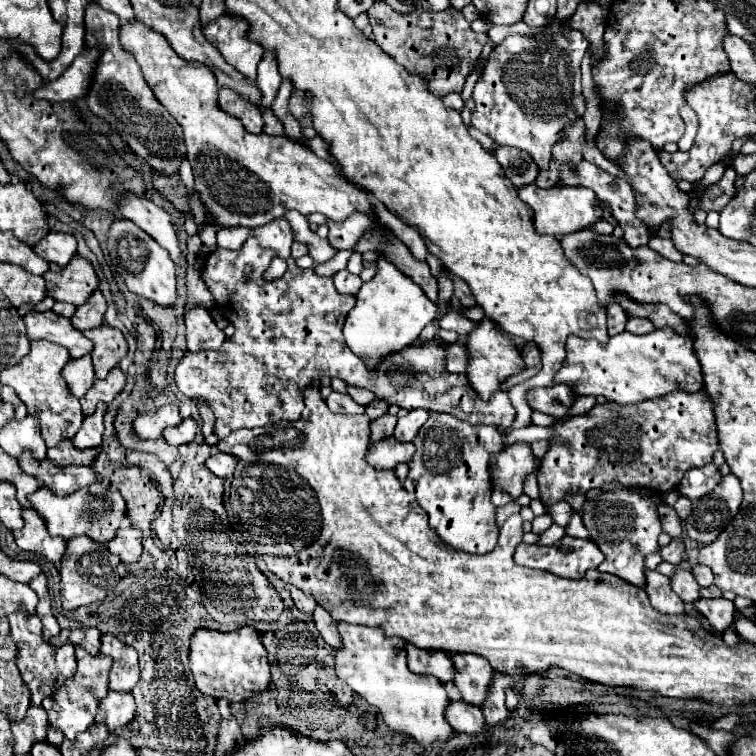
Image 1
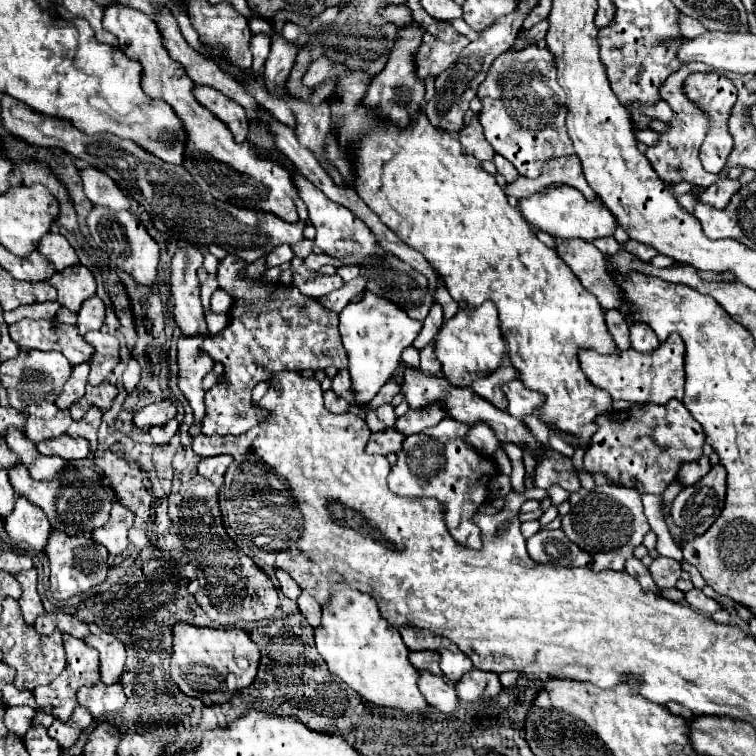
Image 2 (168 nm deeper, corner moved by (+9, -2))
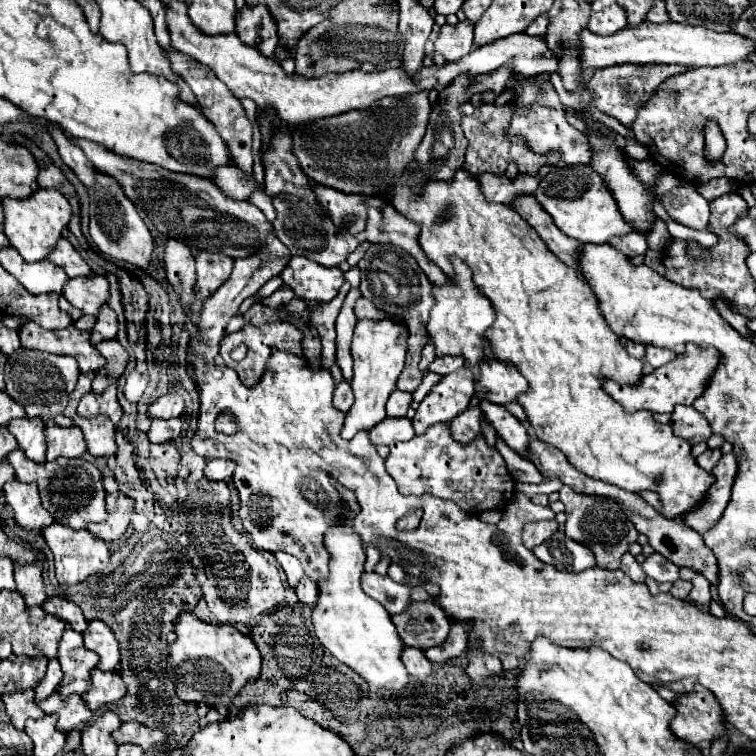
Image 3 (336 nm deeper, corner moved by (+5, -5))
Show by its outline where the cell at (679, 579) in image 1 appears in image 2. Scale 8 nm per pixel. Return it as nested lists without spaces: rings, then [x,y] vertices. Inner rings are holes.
[[[658,556],[650,564],[650,574],[652,574],[656,586],[660,590],[664,590],[664,588],[676,588],[676,582],[678,582],[682,570],[680,570],[680,564],[676,560],[666,558],[666,556]]]

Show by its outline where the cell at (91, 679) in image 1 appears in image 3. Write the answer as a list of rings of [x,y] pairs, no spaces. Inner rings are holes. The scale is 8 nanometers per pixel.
[[[72,627],[64,629],[62,641],[58,643],[58,661],[64,671],[64,679],[58,689],[62,699],[72,693],[84,695],[90,687],[90,671],[98,665],[98,655],[84,647],[82,635]]]

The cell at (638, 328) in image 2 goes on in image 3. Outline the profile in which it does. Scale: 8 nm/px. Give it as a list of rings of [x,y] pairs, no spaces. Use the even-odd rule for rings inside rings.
[[[648,345],[648,347],[646,347],[646,357],[644,357],[644,359],[646,359],[654,369],[656,369],[656,367],[662,367],[662,365],[670,363],[674,357],[676,357],[676,353],[670,351],[670,349]]]

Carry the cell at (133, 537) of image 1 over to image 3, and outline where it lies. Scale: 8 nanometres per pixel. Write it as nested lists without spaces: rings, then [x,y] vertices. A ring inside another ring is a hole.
[[[122,491],[106,493],[106,511],[108,511],[106,521],[90,523],[90,527],[86,527],[86,529],[104,541],[116,541],[124,535],[124,531],[130,523],[130,515],[134,511],[134,501],[128,495],[124,495]]]

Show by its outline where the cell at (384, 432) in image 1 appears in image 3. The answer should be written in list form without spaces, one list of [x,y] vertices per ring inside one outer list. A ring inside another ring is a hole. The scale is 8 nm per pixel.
[[[394,391],[388,399],[388,405],[386,405],[386,411],[388,411],[388,417],[404,417],[408,407],[412,403],[412,393],[408,391]]]

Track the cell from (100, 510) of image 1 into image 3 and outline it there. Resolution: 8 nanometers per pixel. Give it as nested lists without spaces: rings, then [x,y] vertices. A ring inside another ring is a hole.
[[[14,449],[14,453],[10,453],[10,457],[6,457],[6,459],[14,467],[18,481],[38,485],[42,505],[48,513],[52,513],[54,521],[68,525],[72,529],[86,529],[88,523],[104,521],[108,517],[106,507],[104,507],[106,491],[102,485],[102,475],[94,463],[90,463],[86,459],[62,459],[60,463],[54,461],[52,463],[54,467],[50,467],[50,463],[34,465],[34,461],[30,461],[22,453],[22,449]]]

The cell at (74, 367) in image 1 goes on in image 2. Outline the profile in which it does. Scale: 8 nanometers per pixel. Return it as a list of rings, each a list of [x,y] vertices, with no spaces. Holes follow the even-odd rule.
[[[78,364],[78,366],[72,368],[72,376],[66,380],[60,396],[56,398],[56,406],[60,410],[70,408],[72,402],[76,402],[84,394],[84,388],[86,388],[86,382],[88,382],[88,372],[90,372],[88,364]]]

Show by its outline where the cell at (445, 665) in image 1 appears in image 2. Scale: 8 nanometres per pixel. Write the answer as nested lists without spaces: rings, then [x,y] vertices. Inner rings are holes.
[[[410,652],[408,654],[408,660],[410,664],[416,668],[416,670],[430,670],[432,674],[440,674],[442,676],[442,670],[438,666],[438,654],[436,652]]]

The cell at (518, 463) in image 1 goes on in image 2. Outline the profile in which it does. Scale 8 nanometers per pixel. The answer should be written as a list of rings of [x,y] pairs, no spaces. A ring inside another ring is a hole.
[[[478,424],[474,428],[470,428],[470,432],[464,436],[468,444],[472,444],[478,452],[484,452],[488,458],[502,448],[502,442],[494,436],[494,432],[486,426],[486,424]]]

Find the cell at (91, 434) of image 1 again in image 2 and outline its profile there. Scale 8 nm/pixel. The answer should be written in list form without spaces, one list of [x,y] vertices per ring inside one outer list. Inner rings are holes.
[[[92,406],[82,420],[72,422],[68,434],[70,436],[82,436],[82,438],[86,438],[90,442],[90,450],[94,452],[96,446],[98,446],[96,432],[98,432],[98,426],[100,426],[100,418],[102,418],[102,410],[98,410],[98,408]]]

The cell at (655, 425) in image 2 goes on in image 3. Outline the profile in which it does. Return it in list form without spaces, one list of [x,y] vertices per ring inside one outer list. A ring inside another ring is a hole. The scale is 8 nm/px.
[[[676,405],[670,425],[674,435],[686,439],[692,445],[708,441],[708,437],[712,435],[706,417],[698,413],[694,407],[686,407],[686,405]]]

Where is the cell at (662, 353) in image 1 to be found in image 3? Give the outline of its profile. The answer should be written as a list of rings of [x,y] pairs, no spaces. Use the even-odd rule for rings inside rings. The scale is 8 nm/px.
[[[688,343],[686,353],[678,355],[674,361],[654,369],[650,375],[644,375],[638,385],[628,387],[628,385],[618,385],[614,381],[604,381],[604,389],[628,413],[634,413],[640,409],[646,409],[650,413],[672,413],[676,405],[692,405],[704,393],[714,369],[720,363],[720,357],[722,355],[710,345]]]

